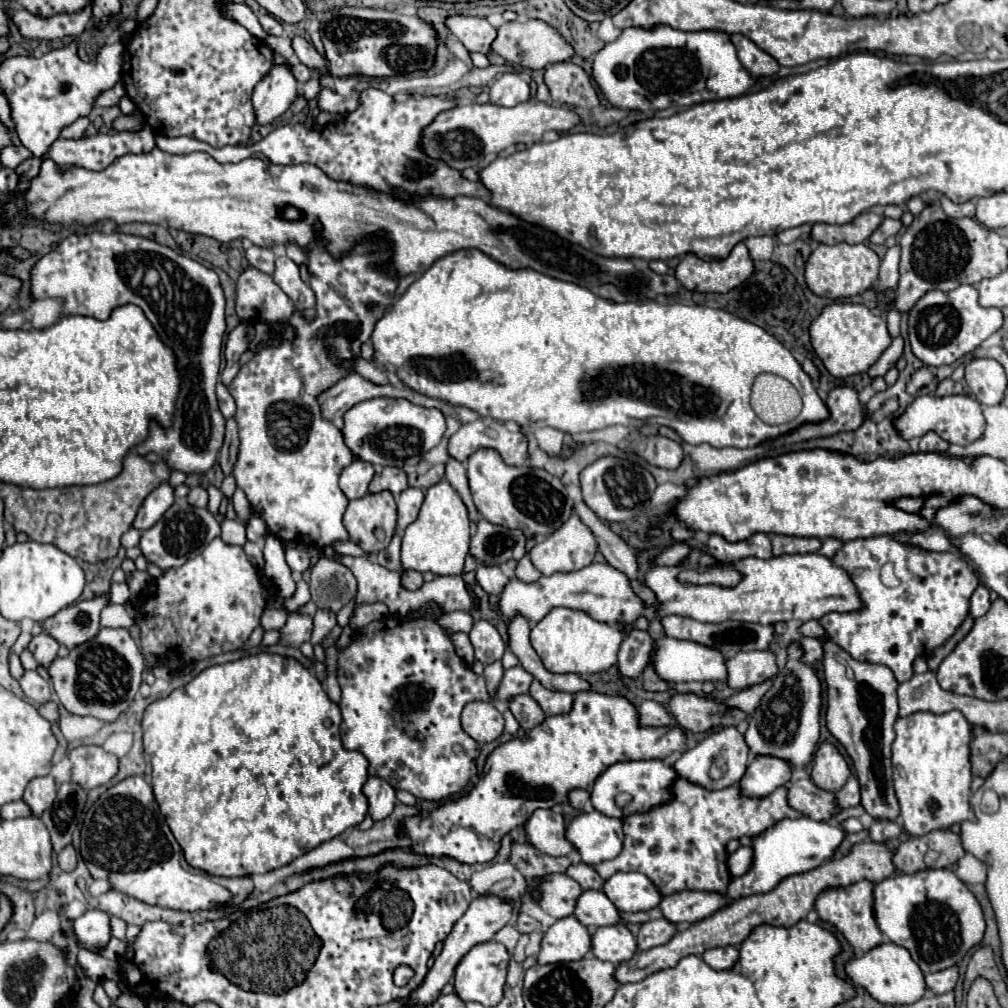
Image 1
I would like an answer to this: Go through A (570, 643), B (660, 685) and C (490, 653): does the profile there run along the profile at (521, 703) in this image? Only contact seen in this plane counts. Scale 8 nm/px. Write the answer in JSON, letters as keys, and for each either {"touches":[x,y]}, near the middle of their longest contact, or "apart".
{"A":"apart","B":"apart","C":"apart"}

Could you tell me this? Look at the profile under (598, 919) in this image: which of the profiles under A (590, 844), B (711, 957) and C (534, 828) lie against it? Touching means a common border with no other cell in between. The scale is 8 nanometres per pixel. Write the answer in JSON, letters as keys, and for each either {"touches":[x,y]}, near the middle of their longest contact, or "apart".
{"A":"apart","B":"apart","C":"apart"}

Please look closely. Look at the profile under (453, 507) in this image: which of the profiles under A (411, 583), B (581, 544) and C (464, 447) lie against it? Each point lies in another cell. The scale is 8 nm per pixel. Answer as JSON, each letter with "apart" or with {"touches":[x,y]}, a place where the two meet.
{"A":{"touches":[414,569]},"B":"apart","C":"apart"}

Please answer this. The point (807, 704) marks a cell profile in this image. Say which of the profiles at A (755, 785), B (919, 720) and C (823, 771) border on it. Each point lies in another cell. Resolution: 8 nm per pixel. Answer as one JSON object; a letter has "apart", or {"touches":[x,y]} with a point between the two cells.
{"A":{"touches":[776,757]},"B":"apart","C":{"touches":[813,754]}}

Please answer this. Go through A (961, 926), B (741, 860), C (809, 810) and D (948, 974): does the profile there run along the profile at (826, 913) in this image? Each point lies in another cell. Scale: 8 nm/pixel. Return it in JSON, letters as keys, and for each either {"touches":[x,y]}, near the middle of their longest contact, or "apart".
{"A":{"touches":[874,914]},"B":"apart","C":"apart","D":"apart"}

